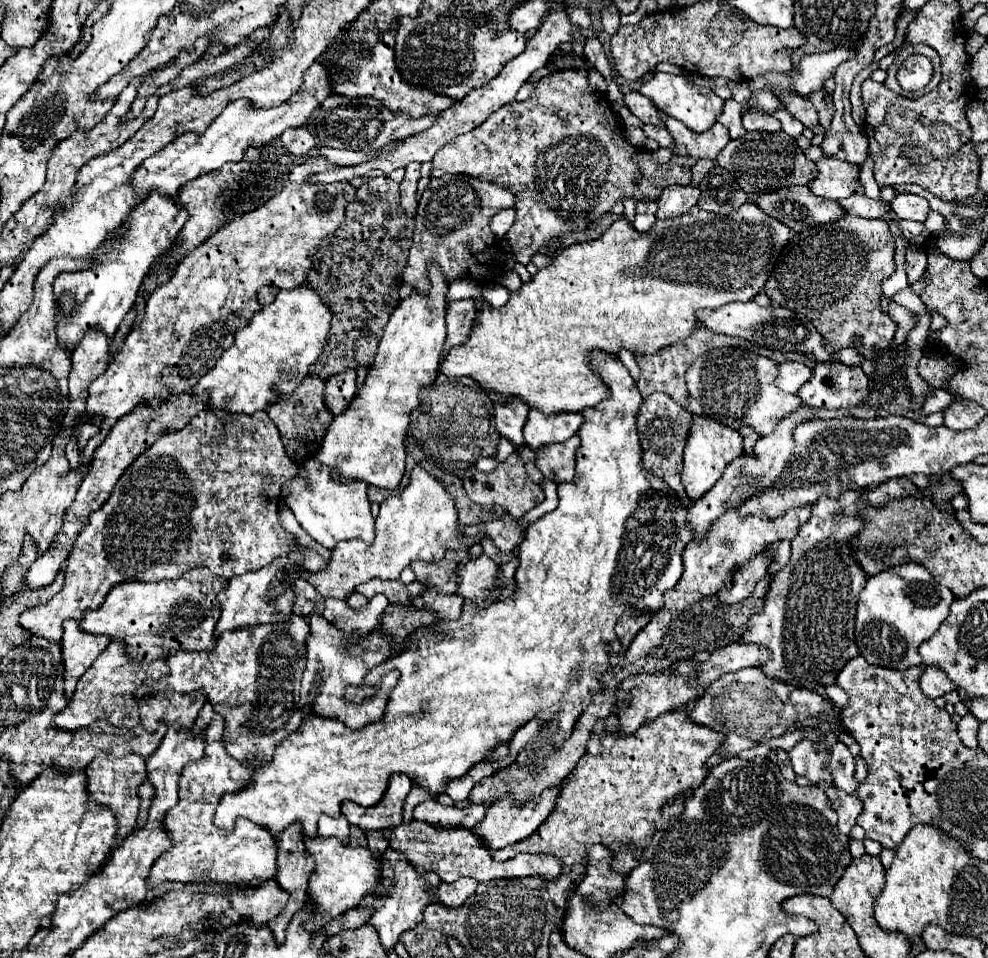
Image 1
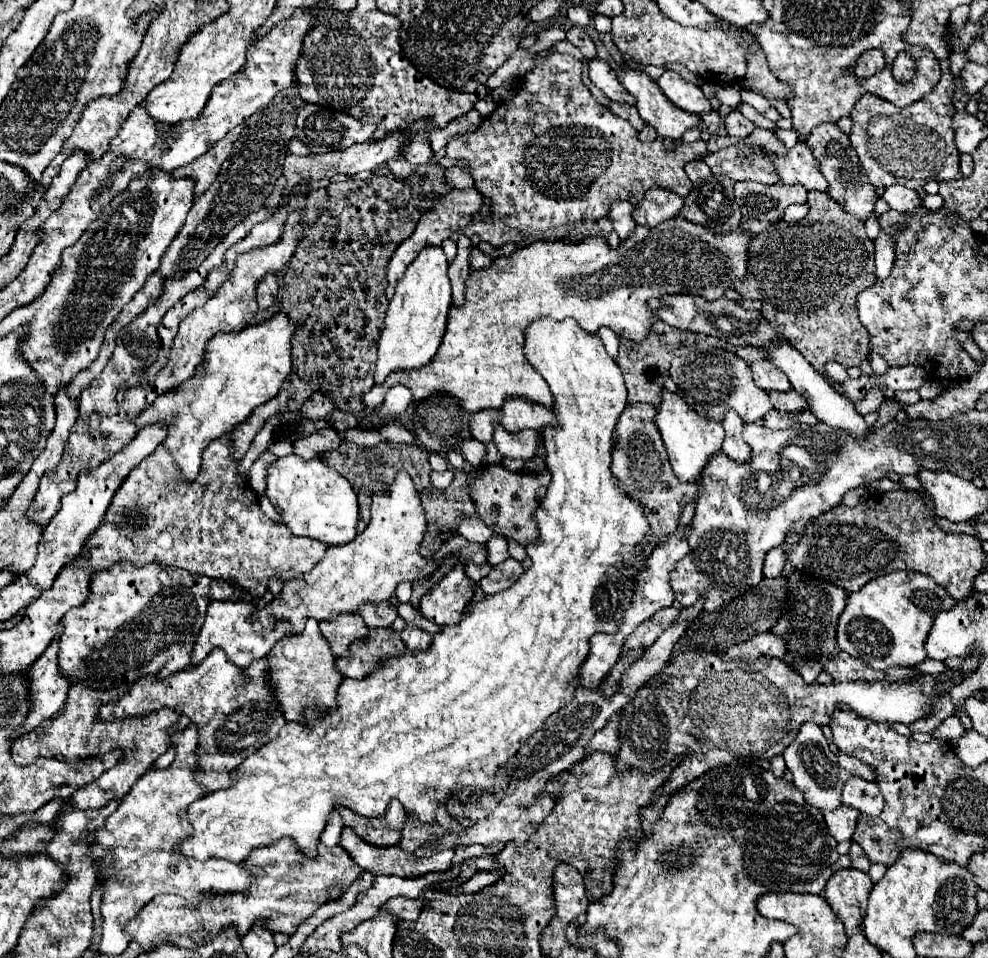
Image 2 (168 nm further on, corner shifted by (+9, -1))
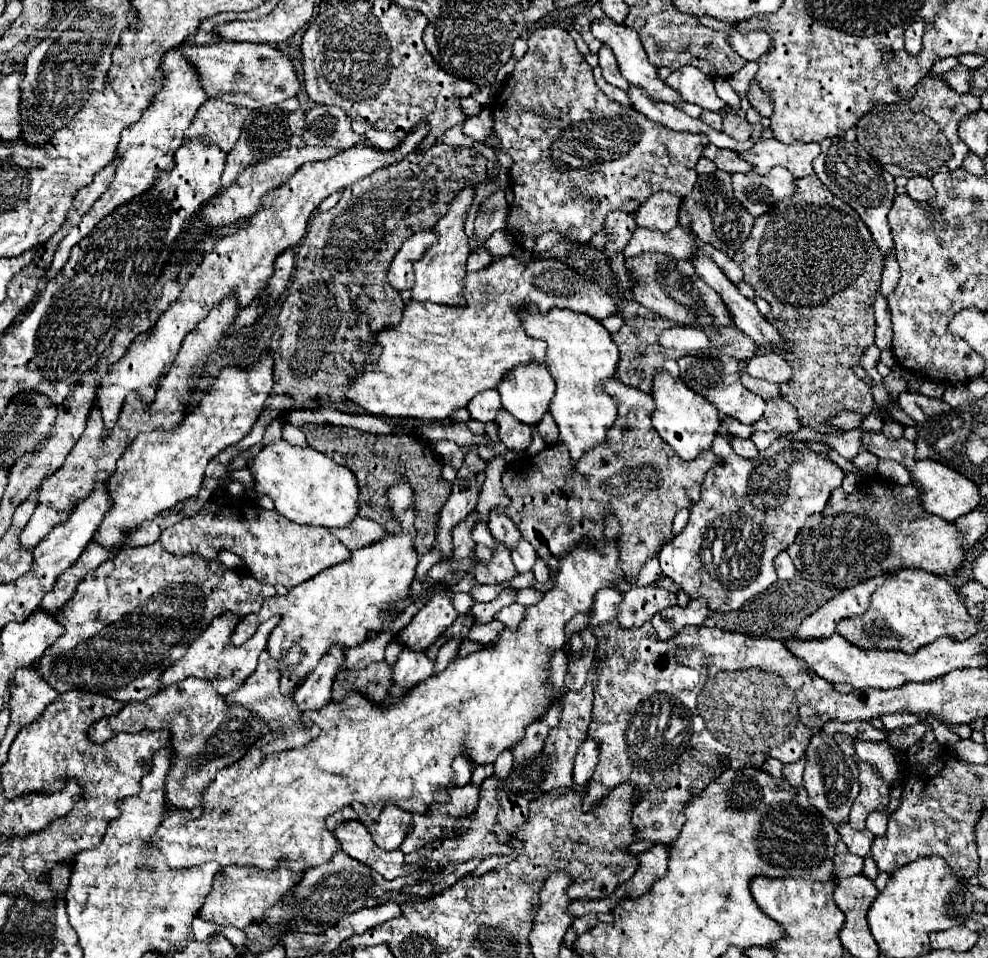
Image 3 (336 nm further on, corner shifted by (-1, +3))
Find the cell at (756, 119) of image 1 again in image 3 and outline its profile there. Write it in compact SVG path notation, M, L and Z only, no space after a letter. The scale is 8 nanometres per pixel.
M728 114L724 118L724 132L734 140L744 142L744 140L750 140L752 124L746 118L740 118L738 114Z

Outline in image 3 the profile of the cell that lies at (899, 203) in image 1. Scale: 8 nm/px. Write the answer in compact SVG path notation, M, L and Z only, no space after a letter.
M914 176L906 184L906 194L916 202L928 202L928 200L934 198L934 186L928 178Z

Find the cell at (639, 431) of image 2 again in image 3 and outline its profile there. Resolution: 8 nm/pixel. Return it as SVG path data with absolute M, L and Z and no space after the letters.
M606 380L604 388L618 402L618 418L608 430L608 444L604 444L604 448L592 448L592 452L588 452L588 456L584 456L576 468L572 468L568 450L560 442L546 446L536 456L520 460L518 466L516 462L510 462L502 474L504 494L510 498L510 504L504 506L502 512L516 524L516 528L522 532L522 538L534 546L546 564L552 564L552 558L556 564L556 556L560 556L560 552L568 552L568 548L572 548L580 536L592 536L592 540L600 540L600 516L604 514L604 508L612 508L612 512L620 516L622 524L620 568L624 568L626 582L636 584L644 564L652 556L658 556L664 544L670 542L672 520L676 512L682 508L692 508L700 500L702 482L706 478L706 472L716 464L716 456L712 456L708 450L696 456L696 460L684 464L684 460L680 460L676 452L672 452L672 448L668 448L668 444L664 444L664 440L660 440L660 434L652 428L650 416L654 412L654 400L650 394L628 388L620 380Z

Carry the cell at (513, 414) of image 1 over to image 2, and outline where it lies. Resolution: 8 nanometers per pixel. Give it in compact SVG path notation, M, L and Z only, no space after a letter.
M478 412L470 418L470 434L480 442L492 442L492 428L500 424L500 418L492 418L492 412Z

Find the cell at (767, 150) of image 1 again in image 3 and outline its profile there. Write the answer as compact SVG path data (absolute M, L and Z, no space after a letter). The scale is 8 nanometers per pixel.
M708 144L704 148L704 156L710 158L720 170L726 170L726 172L750 172L754 170L752 164L748 164L744 158L736 156L736 150L722 150L722 148L716 148L714 144Z

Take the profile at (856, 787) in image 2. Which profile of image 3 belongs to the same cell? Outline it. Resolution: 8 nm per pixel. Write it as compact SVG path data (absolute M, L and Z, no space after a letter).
M880 808L876 812L870 812L868 818L866 818L866 828L876 834L876 836L882 836L882 832L886 830L886 822L888 822L888 808Z

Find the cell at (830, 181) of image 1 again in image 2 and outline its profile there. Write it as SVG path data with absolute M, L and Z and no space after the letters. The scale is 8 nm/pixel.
M798 142L786 154L770 154L770 162L776 166L778 178L784 184L802 184L806 190L826 192L828 182L818 170L818 162L810 152L810 146Z

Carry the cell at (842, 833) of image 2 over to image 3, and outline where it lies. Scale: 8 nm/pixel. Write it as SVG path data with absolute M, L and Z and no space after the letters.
M848 822L840 824L838 832L840 832L842 842L848 846L848 850L852 854L862 856L862 858L870 854L870 846L872 846L872 840L874 840L872 832L868 832L868 830L854 830Z

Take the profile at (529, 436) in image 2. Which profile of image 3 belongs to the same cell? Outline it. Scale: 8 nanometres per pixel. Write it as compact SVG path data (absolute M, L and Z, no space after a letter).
M500 410L500 416L496 416L496 426L498 426L500 442L508 450L524 452L530 446L530 442L532 442L532 426L516 420L510 412Z

